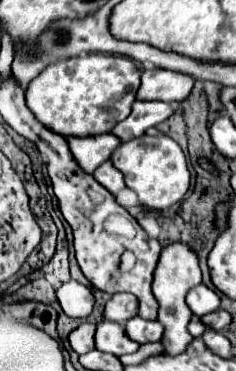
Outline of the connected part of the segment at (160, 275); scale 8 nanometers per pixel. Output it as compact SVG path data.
M174 241L162 249L152 283L160 309L188 309L184 297L200 281L198 255L188 243Z

